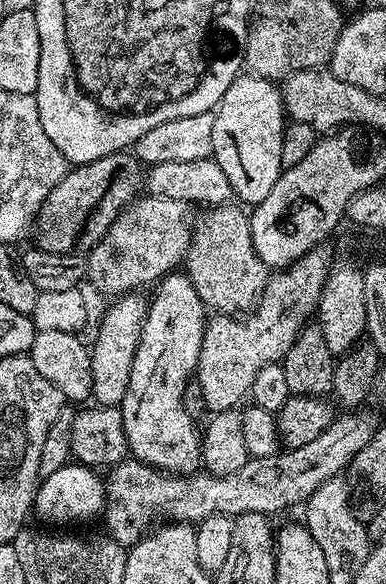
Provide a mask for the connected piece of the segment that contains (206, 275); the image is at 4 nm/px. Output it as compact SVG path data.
M237 204L215 206L204 211L205 214L196 219L193 241L183 259L184 273L188 274L195 292L199 292L199 300L203 300L210 311L230 316L245 316L257 309L257 303L265 295L267 268L259 260L251 240L249 214L241 211Z

